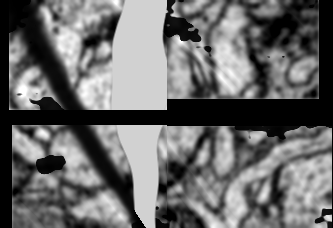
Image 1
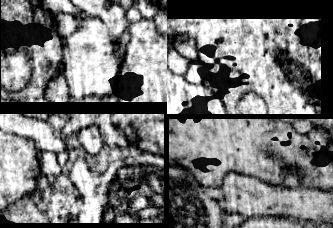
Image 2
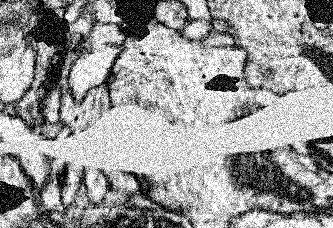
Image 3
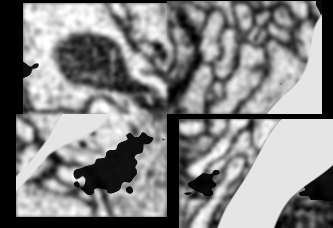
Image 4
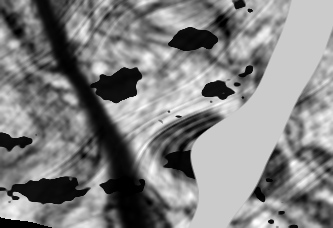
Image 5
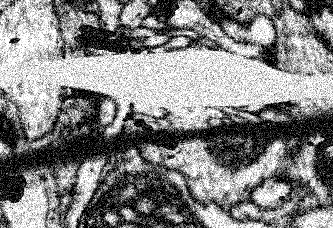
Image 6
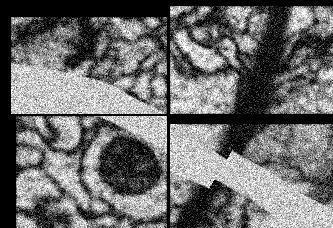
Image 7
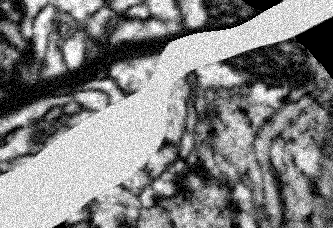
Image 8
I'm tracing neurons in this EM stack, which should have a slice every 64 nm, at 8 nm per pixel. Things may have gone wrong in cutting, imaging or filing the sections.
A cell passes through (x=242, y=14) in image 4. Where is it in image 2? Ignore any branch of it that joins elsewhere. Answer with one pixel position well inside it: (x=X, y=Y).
(x=93, y=4)

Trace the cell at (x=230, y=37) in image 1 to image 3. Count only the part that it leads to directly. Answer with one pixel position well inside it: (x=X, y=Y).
(x=91, y=69)

